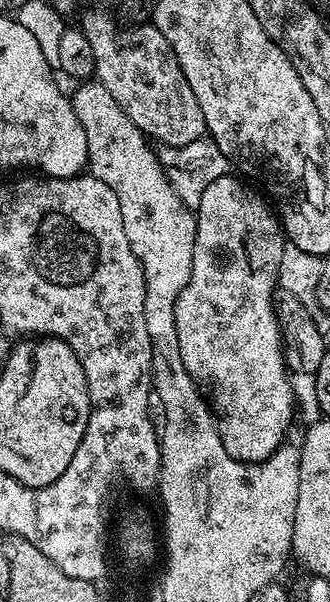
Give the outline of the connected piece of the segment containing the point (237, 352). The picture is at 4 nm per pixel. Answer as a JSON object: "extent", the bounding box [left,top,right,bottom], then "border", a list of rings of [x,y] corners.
{"extent":[175,175,295,463],"border":[[[228,175],[215,180],[202,193],[202,199],[195,209],[197,218],[197,230],[195,231],[195,255],[191,263],[191,275],[187,287],[179,291],[179,299],[175,299],[175,335],[179,335],[179,355],[183,355],[183,367],[187,375],[196,383],[197,388],[207,398],[209,408],[217,422],[217,430],[223,439],[223,447],[227,447],[227,455],[231,455],[237,461],[256,463],[266,461],[275,450],[286,444],[285,428],[293,421],[293,409],[295,413],[295,385],[289,382],[290,374],[287,372],[283,340],[281,338],[280,324],[277,322],[274,309],[274,294],[279,289],[281,276],[281,264],[283,263],[283,251],[287,244],[287,238],[282,230],[280,220],[271,208],[270,202],[260,192],[248,189],[244,180],[236,176]]]}

